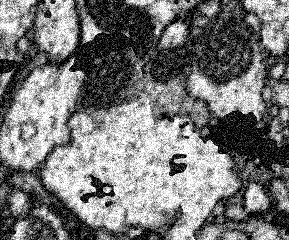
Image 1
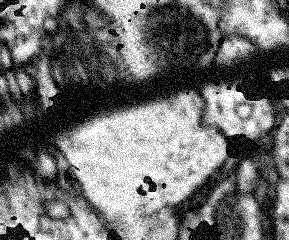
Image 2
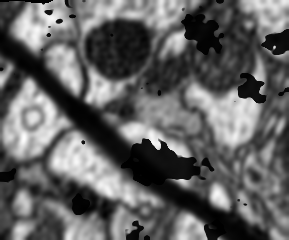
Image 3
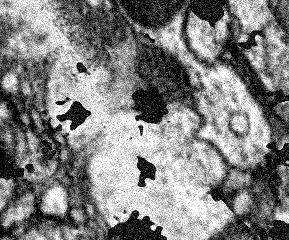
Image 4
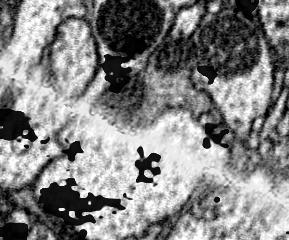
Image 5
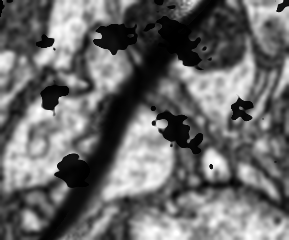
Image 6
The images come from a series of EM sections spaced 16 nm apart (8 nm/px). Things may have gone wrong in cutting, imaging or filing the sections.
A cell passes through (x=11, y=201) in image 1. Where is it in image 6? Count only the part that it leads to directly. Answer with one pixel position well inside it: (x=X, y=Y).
(x=29, y=221)

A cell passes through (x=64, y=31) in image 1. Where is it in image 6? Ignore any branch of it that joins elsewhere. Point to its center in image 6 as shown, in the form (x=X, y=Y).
(x=109, y=71)

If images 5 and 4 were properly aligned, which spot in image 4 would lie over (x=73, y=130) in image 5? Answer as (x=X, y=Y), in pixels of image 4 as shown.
(x=189, y=116)

